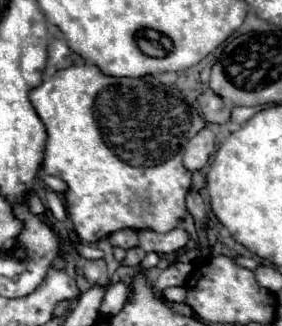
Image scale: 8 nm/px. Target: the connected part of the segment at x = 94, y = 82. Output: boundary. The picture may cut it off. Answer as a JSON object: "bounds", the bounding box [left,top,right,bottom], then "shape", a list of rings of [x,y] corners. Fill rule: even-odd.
{"bounds":[29,65,203,243],"shape":[[[73,65],[73,67],[67,67],[67,69],[61,69],[57,71],[49,81],[45,81],[43,85],[39,85],[37,89],[33,89],[29,93],[29,99],[37,111],[37,115],[41,117],[41,121],[45,123],[47,140],[45,145],[43,171],[47,175],[55,175],[55,177],[61,177],[69,189],[65,191],[65,203],[67,203],[67,213],[73,221],[73,227],[75,227],[75,233],[79,235],[79,239],[83,243],[97,243],[99,239],[103,239],[105,235],[113,233],[113,231],[119,231],[119,229],[135,229],[135,231],[141,231],[141,229],[153,229],[153,231],[159,231],[159,233],[167,233],[171,229],[177,227],[177,223],[187,215],[187,209],[185,209],[185,197],[191,189],[191,171],[187,171],[183,167],[183,151],[185,151],[185,145],[187,141],[197,135],[197,131],[203,129],[203,119],[185,103],[185,99],[177,93],[177,91],[167,91],[165,87],[161,85],[153,85],[151,81],[143,81],[143,79],[129,79],[129,77],[123,77],[123,79],[117,79],[117,77],[107,77],[103,75],[95,65]],[[133,199],[139,199],[141,205],[143,205],[143,213],[141,213],[141,207],[137,203],[133,203],[133,211],[131,211],[131,201]]]}

